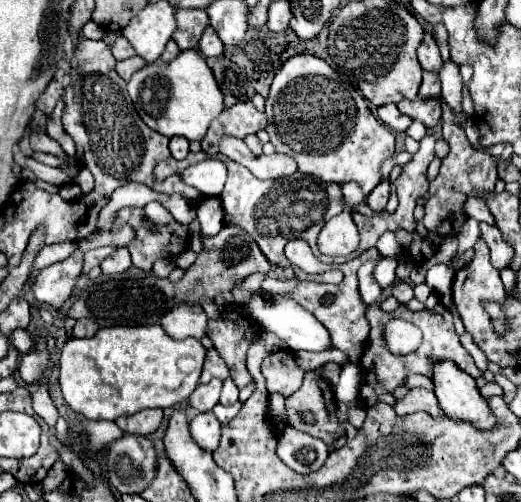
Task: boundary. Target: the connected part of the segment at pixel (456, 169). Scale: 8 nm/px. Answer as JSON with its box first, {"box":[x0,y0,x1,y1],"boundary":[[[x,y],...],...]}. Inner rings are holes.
{"box":[422,100,498,236],"boundary":[[[442,100],[442,137],[450,144],[450,154],[442,160],[438,176],[430,182],[428,200],[424,204],[426,214],[422,218],[422,224],[430,232],[438,232],[442,236],[454,236],[460,232],[460,228],[466,220],[464,210],[462,210],[464,202],[474,194],[492,192],[498,172],[496,172],[496,162],[490,154],[478,152],[472,148],[472,144],[468,142],[468,138],[464,134],[464,128],[454,124],[452,110],[444,104],[444,100]]]}

